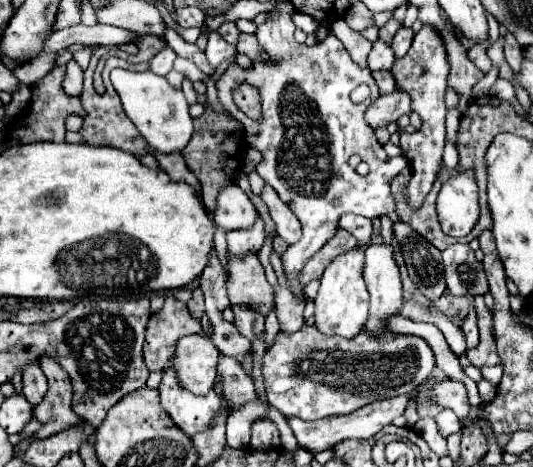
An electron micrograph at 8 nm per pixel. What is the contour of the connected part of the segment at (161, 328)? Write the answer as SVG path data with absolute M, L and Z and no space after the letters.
M168 296L164 308L158 314L152 314L148 322L144 342L146 368L150 372L166 370L174 356L176 342L182 336L198 334L200 330L202 330L200 318L194 318L184 302L176 300L174 296Z

